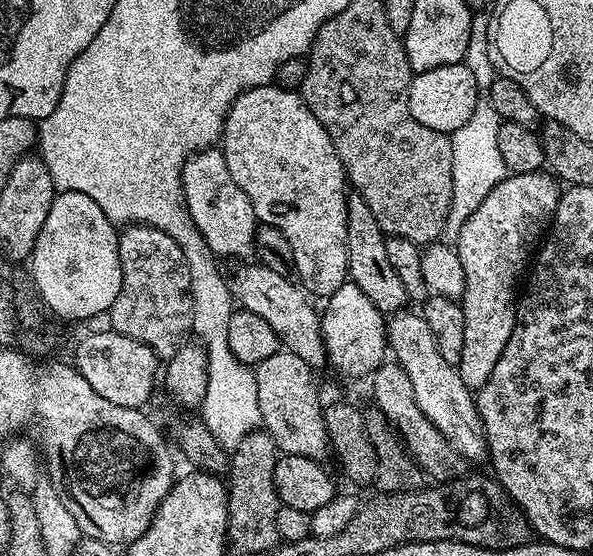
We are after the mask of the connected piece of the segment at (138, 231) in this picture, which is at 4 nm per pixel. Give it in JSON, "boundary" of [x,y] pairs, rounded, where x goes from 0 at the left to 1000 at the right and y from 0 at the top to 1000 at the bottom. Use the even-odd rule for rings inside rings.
{"boundary":[[[218,405],[201,419],[201,464],[204,466],[204,523],[197,531],[197,538],[187,547],[184,558],[184,572],[187,570],[185,590],[196,599],[211,603],[218,610],[231,610],[231,617],[245,617],[263,635],[268,644],[280,646],[293,638],[302,629],[304,621],[310,619],[314,599],[322,592],[322,518],[319,516],[319,480],[312,473],[312,459],[305,451],[305,444],[298,444],[295,430],[285,423],[278,423],[278,415],[258,412],[250,405]]]}

